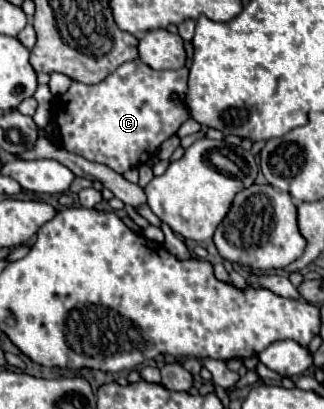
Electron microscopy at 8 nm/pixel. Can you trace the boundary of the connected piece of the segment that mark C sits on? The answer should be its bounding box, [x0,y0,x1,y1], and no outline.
[53,59,191,173]

